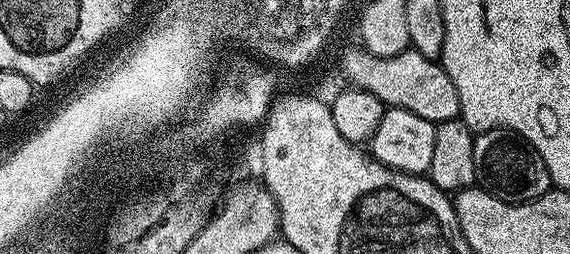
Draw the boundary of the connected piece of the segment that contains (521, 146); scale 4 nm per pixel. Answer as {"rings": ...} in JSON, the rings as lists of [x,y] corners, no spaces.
{"rings":[[[506,127],[482,131],[473,144],[477,183],[504,203],[530,203],[551,189],[543,157],[518,131],[508,131]]]}

